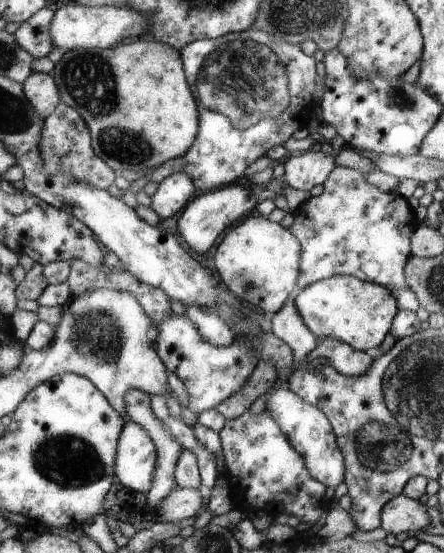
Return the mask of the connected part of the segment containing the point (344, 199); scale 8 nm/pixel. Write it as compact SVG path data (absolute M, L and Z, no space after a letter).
M337 166L323 183L325 190L319 197L311 197L292 214L295 222L291 232L298 237L302 245L301 275L297 282L297 291L303 291L313 283L334 276L351 276L381 285L393 293L399 310L417 312L421 305L418 297L406 283L405 266L410 259L410 239L417 227L417 219L407 203L407 199L397 193L383 193L367 181L364 172Z

